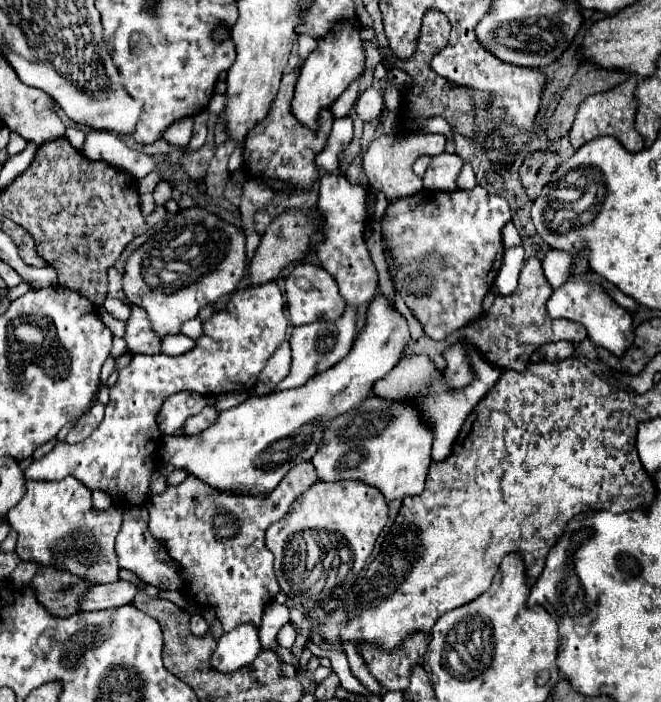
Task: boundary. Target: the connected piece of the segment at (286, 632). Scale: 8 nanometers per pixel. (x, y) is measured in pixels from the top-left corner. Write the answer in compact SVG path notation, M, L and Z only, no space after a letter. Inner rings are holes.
M286 623L280 631L278 631L278 643L282 647L292 647L294 645L294 639L296 639L296 629L292 627L292 623Z

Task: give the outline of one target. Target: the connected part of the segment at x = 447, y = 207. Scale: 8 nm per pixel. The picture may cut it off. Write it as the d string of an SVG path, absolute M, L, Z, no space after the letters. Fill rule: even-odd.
M480 185L472 191L418 191L410 197L402 197L390 201L386 215L382 219L382 241L386 249L390 249L394 259L394 289L402 293L406 289L404 303L412 311L412 315L424 327L424 333L440 341L456 329L476 321L482 315L482 301L494 285L498 275L504 243L502 243L502 227L512 219L512 211L506 199L498 195L486 193Z

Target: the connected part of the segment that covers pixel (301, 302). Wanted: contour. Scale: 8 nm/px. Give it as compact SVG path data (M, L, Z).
M298 265L294 273L286 279L286 297L288 297L288 313L294 325L306 325L314 321L336 321L346 311L346 301L336 289L336 281L328 271L316 265Z

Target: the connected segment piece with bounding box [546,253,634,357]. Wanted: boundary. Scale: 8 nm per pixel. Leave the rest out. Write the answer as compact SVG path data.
M572 253L574 257L574 271L576 275L564 283L562 287L554 289L552 297L548 299L546 307L548 307L548 313L554 317L554 319L570 319L570 321L578 321L582 323L586 329L588 329L588 337L594 345L598 347L604 347L608 349L610 353L622 357L626 353L626 349L632 345L634 341L634 333L632 333L632 315L620 307L618 303L614 303L612 299L608 299L608 295L604 295L604 291L600 291L600 287L596 287L594 283L590 283L586 277L584 277L584 271L588 271L588 259L586 259L586 253L582 255L576 255Z

